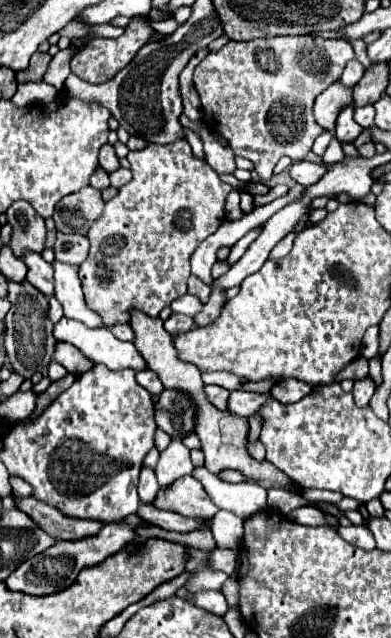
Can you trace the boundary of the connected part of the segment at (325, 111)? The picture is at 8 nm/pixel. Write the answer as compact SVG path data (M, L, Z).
M341 83L329 85L329 87L315 99L315 105L313 105L315 121L317 121L323 129L333 131L333 129L335 129L335 119L337 119L341 107L345 107L345 105L349 105L349 103L353 103L351 89L349 89L349 87L343 87Z

